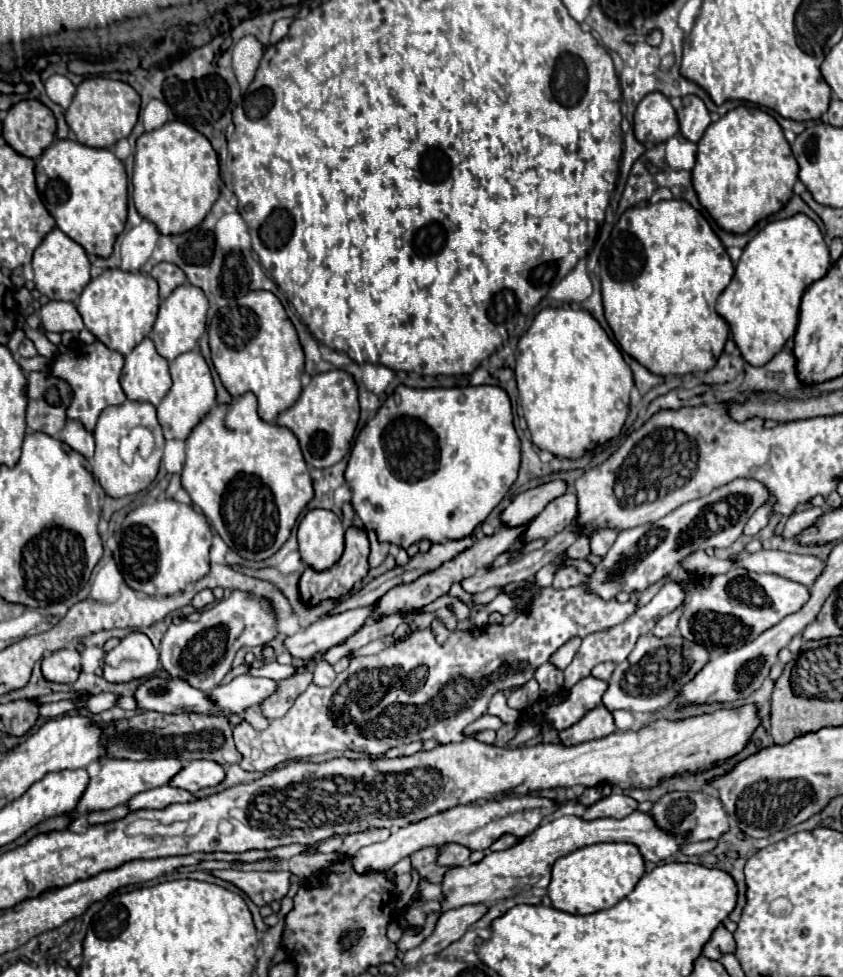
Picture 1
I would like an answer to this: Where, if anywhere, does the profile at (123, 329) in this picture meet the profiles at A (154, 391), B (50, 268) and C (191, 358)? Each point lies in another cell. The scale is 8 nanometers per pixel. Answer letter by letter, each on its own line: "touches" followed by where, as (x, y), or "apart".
A: touches (136, 346)
B: touches (82, 289)
C: apart

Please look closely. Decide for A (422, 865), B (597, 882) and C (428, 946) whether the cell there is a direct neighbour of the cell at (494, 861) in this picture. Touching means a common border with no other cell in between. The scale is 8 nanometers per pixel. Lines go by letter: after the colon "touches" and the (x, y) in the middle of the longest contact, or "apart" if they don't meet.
A: touches (444, 874)
B: touches (594, 844)
C: touches (466, 904)

